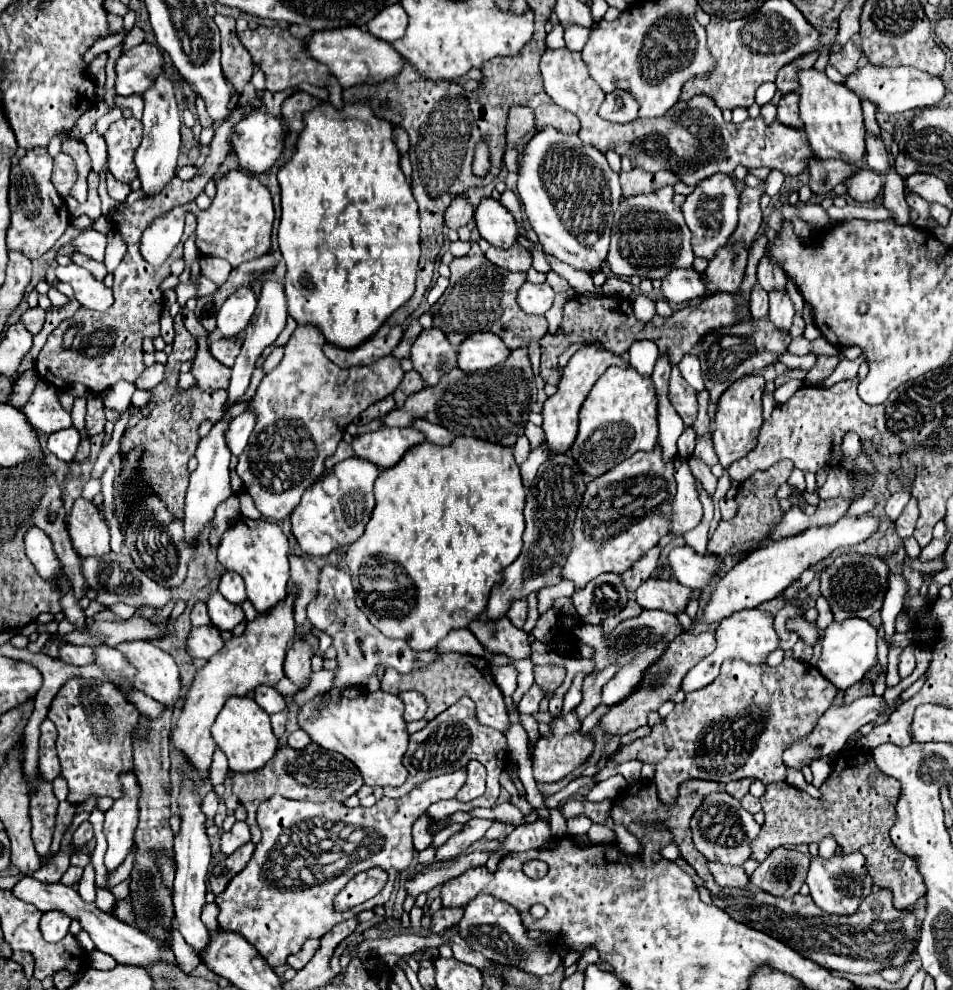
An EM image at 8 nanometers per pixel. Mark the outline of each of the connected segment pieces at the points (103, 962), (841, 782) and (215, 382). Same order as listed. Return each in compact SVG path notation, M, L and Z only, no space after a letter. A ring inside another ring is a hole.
M94 950L92 954L88 954L88 966L90 968L114 968L116 960L100 950Z
M862 752L860 766L854 766L852 762L840 758L838 762L834 762L832 768L834 770L830 778L820 788L822 792L820 800L814 800L806 792L786 782L776 782L766 786L766 792L760 798L762 810L766 814L766 822L762 824L758 838L750 842L752 846L750 858L754 858L756 862L764 862L774 848L820 842L824 836L832 834L844 854L862 852L866 856L870 876L874 878L874 886L892 890L898 909L916 904L916 900L926 894L923 878L916 870L916 862L904 856L900 850L896 850L888 836L896 816L894 806L900 794L898 782L894 778L886 778L878 774L872 754L868 752ZM870 776L874 786L870 786L868 782Z
M196 336L198 338L198 354L194 358L192 374L198 380L200 390L208 388L224 388L230 384L230 368L222 366L218 360L214 360L208 352L206 346L206 336Z

